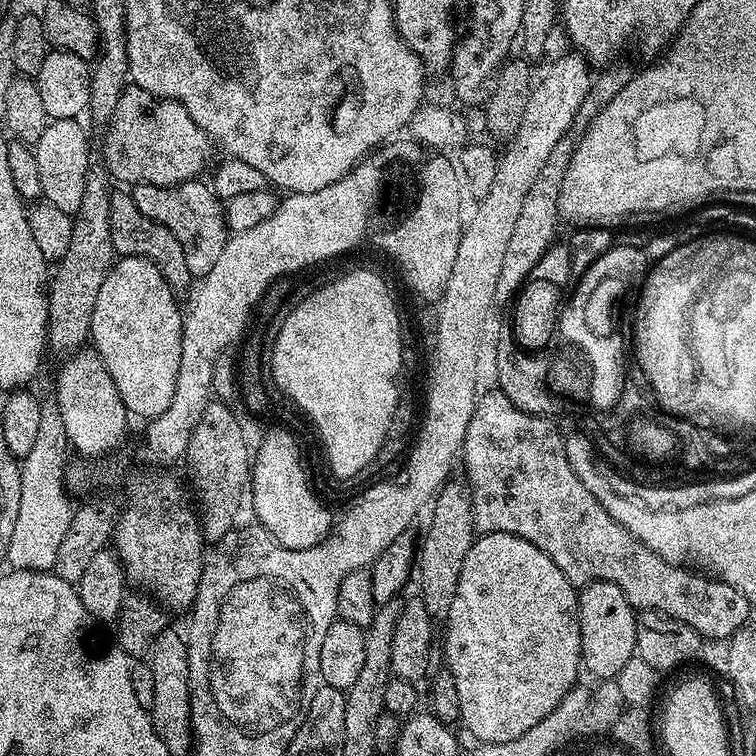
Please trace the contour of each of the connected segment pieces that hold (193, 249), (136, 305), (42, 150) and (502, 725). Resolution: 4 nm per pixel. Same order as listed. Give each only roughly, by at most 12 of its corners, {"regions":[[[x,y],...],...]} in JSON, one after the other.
{"regions":[[[199,179],[138,184],[142,214],[178,238],[194,278],[230,243],[224,204]],[[117,259],[91,343],[133,417],[170,406],[182,308],[156,264]],[[49,119],[34,146],[43,199],[75,217],[86,191],[88,136]],[[475,537],[442,643],[459,723],[522,738],[582,672],[577,589]]]}

